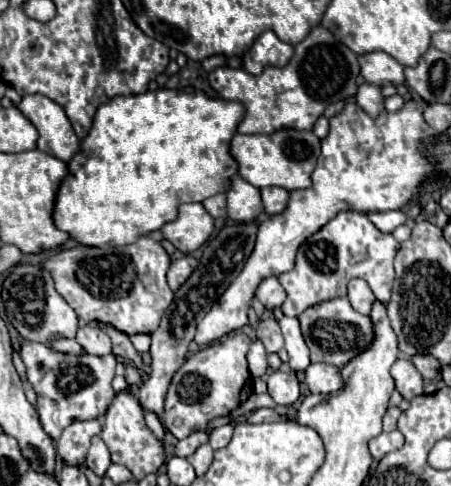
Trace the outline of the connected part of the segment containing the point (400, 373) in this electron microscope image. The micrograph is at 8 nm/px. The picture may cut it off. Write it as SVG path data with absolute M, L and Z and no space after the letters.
M399 357L391 367L391 377L395 379L397 391L403 399L411 401L417 395L423 395L423 377L407 357Z

